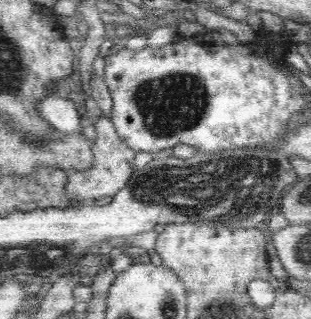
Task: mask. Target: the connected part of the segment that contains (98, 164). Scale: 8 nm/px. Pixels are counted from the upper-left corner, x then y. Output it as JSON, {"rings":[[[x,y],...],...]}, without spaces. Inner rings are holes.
{"rings":[[[98,116],[94,120],[96,139],[93,144],[93,163],[86,169],[69,173],[67,183],[67,193],[76,200],[92,201],[100,197],[114,197],[123,187],[128,186],[129,181],[133,179],[135,150],[131,149],[118,136],[117,130],[110,118]]]}

